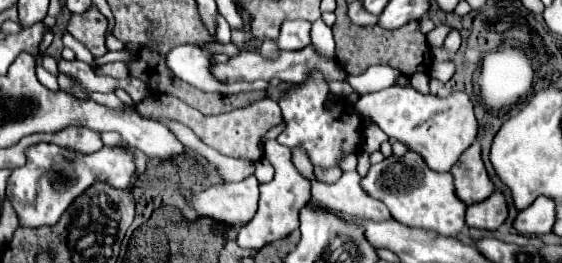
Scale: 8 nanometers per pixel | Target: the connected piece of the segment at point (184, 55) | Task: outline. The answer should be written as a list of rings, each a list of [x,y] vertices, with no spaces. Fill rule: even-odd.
[[[177,46],[167,54],[167,66],[173,74],[199,90],[205,92],[249,92],[249,90],[268,90],[268,81],[256,80],[254,82],[234,82],[221,84],[213,78],[209,70],[209,54],[199,46]]]

